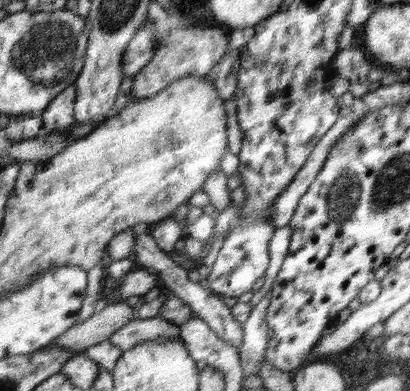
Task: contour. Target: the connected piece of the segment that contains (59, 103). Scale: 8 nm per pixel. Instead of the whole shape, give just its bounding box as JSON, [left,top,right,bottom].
[40,86,76,132]

